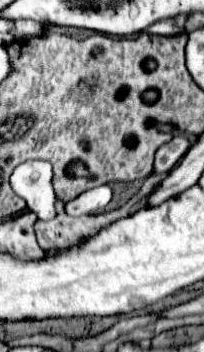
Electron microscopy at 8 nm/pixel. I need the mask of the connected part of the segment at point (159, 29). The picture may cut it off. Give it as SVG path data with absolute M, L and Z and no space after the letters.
M163 19L163 21L157 21L155 25L149 25L145 29L145 33L153 33L153 35L177 35L177 33L183 33L183 27L179 27L175 23L175 19Z

